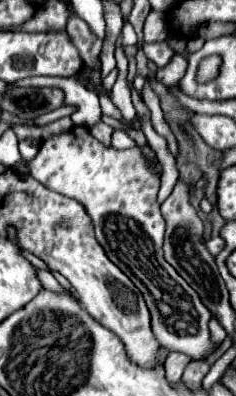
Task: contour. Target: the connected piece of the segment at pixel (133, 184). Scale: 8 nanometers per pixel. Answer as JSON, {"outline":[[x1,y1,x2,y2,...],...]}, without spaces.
{"outline":[[75,126,65,134,43,141,37,155,29,162,29,174,49,190,75,198,85,206,85,210,89,212,95,224,95,238,107,252,109,260,117,264,129,276,129,280,143,292,143,298,151,312,153,332,167,350,187,354,191,360,207,360,219,348,217,344,213,344,211,332,209,332,211,312,199,300,199,294,163,258,165,220,157,204,159,174,151,170,151,162,145,158,145,154,139,148,133,148,133,150,107,148,99,140,95,140,87,128]]}

